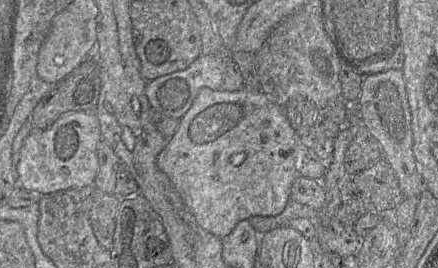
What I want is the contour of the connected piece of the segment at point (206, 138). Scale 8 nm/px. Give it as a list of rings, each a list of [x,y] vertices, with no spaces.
[[[244,86],[238,91],[229,92],[223,89],[212,90],[204,87],[199,91],[190,109],[180,119],[180,124],[175,134],[170,139],[167,139],[165,148],[157,157],[157,166],[167,175],[197,223],[206,231],[222,239],[243,219],[246,220],[252,216],[276,216],[285,209],[290,199],[292,183],[300,175],[296,169],[295,162],[298,153],[301,151],[302,141],[305,140],[292,128],[286,116],[285,108],[272,102],[260,89],[251,90]]]

